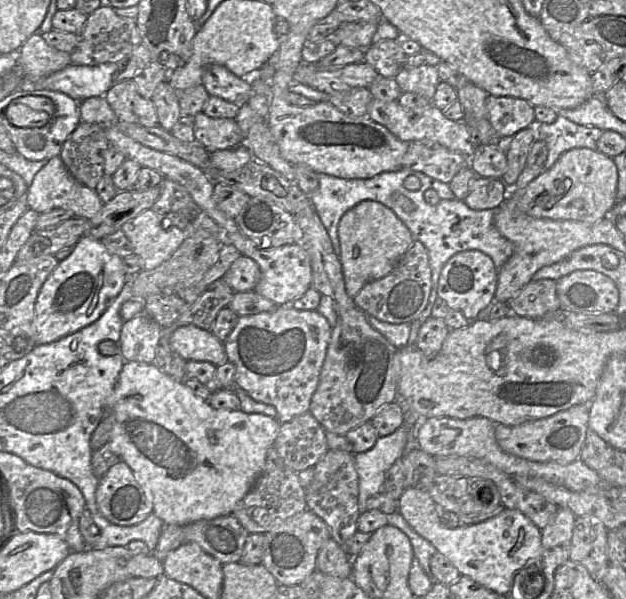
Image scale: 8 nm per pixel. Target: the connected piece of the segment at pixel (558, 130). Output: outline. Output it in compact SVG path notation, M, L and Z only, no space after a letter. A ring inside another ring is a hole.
M558 112L552 123L535 123L536 138L546 142L548 155L544 169L551 168L559 156L573 148L596 150L597 141L603 130L595 126L580 125L570 121Z

